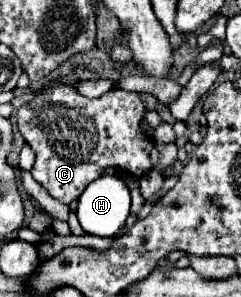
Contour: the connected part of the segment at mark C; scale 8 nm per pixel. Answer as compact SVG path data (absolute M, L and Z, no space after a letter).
M54 85L44 89L32 103L16 113L18 129L32 147L36 163L32 177L58 201L70 205L84 187L100 177L108 167L122 169L136 177L152 169L150 153L154 143L140 129L146 107L138 93L112 89L98 99L82 97L74 85Z

